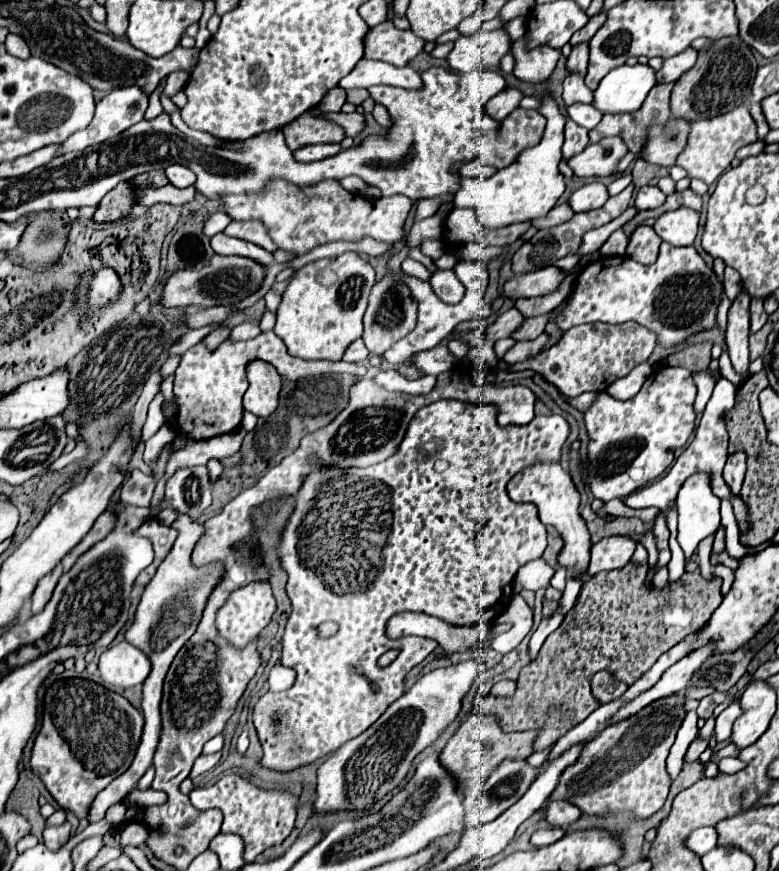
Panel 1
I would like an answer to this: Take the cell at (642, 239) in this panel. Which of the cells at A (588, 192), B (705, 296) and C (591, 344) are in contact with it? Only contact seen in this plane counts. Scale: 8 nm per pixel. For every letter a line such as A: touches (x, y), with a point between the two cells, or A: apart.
A: apart
B: touches (643, 263)
C: apart

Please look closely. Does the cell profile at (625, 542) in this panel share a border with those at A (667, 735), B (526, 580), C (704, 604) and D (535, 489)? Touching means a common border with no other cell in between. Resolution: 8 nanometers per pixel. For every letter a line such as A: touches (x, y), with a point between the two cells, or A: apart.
A: apart
B: apart
C: touches (608, 569)
D: touches (589, 560)

